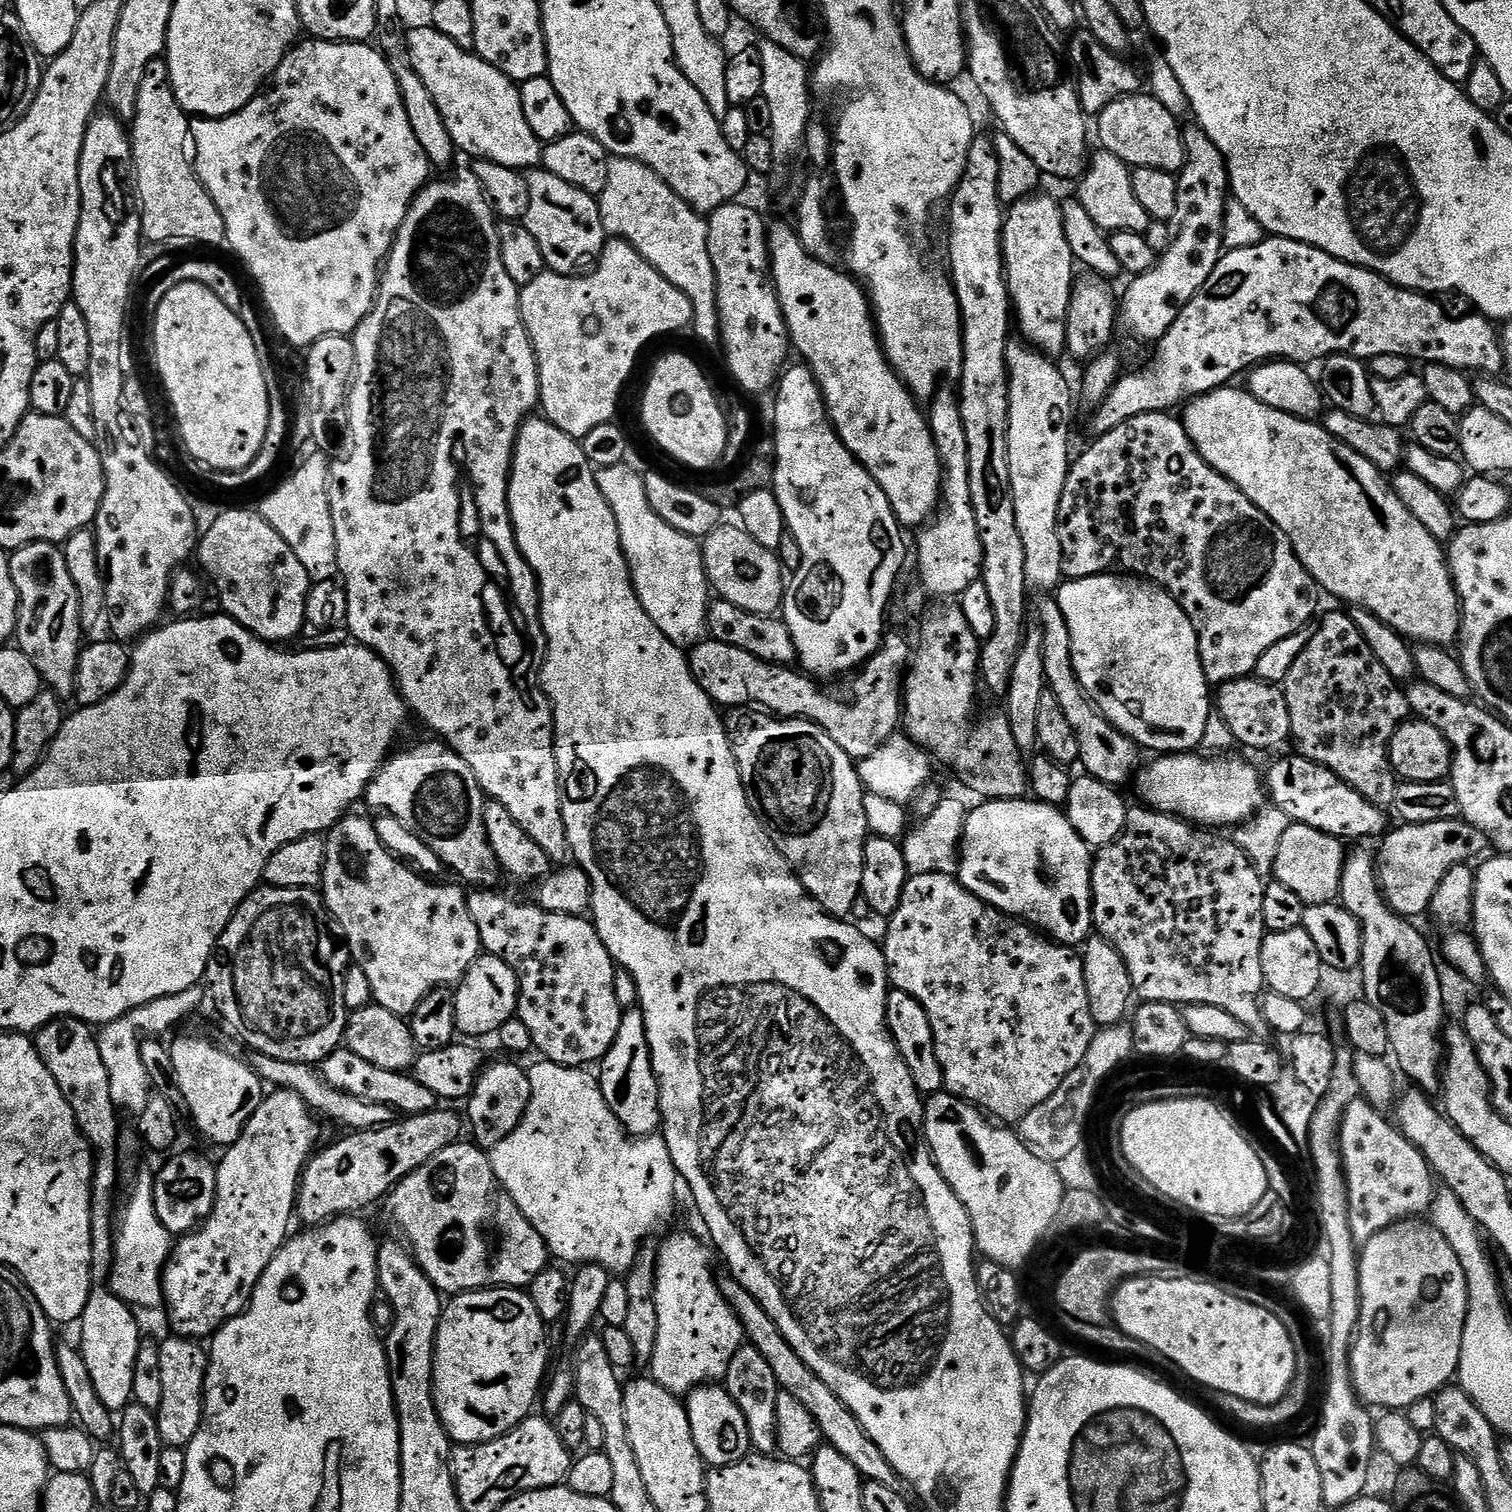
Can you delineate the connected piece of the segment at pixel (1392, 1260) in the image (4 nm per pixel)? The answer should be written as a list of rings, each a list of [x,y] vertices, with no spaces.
[[[1413,1218],[1399,1220],[1394,1226],[1374,1234],[1374,1238],[1363,1241],[1360,1258],[1360,1317],[1356,1327],[1356,1339],[1352,1342],[1350,1353],[1350,1375],[1352,1386],[1357,1396],[1365,1405],[1377,1404],[1380,1410],[1407,1410],[1414,1402],[1435,1397],[1441,1388],[1453,1383],[1460,1366],[1462,1350],[1462,1334],[1468,1313],[1468,1291],[1466,1290],[1466,1274],[1462,1274],[1462,1262],[1458,1262],[1458,1254],[1442,1238],[1442,1234],[1427,1219]]]

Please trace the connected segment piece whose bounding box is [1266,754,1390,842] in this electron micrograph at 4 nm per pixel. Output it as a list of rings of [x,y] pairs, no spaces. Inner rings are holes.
[[[1299,754],[1284,756],[1266,768],[1266,792],[1271,803],[1293,822],[1314,826],[1314,830],[1322,830],[1328,836],[1341,841],[1364,840],[1367,836],[1380,838],[1389,831],[1389,813],[1383,808],[1374,806],[1358,790],[1354,790],[1338,774],[1334,774],[1326,766],[1316,764],[1313,760]]]

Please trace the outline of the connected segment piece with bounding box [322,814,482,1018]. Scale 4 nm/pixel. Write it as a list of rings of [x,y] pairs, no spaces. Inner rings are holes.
[[[349,814],[345,816],[344,819],[339,820],[327,833],[326,843],[328,849],[326,850],[324,878],[322,881],[324,905],[328,908],[328,911],[332,913],[332,919],[338,925],[339,931],[343,935],[355,967],[357,964],[357,966],[364,971],[364,976],[368,979],[368,988],[372,991],[371,999],[375,1001],[375,1003],[381,1004],[386,1010],[390,1010],[394,1014],[408,1018],[411,1017],[412,1011],[418,1006],[418,1002],[422,1002],[422,998],[426,998],[426,994],[430,994],[436,988],[459,985],[460,980],[466,974],[466,970],[482,952],[478,926],[474,922],[474,918],[468,909],[468,896],[466,892],[463,892],[465,889],[461,887],[459,883],[456,883],[457,885],[431,884],[431,882],[428,881],[431,879],[425,878],[419,871],[413,870],[403,859],[398,858],[395,853],[379,840],[379,836],[375,832],[373,821],[369,818],[367,820],[364,816]],[[348,848],[356,855],[356,860],[360,863],[360,876],[355,876],[355,874],[348,869]]]

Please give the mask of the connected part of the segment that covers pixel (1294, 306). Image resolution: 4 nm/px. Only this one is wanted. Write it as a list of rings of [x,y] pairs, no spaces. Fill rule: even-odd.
[[[1269,235],[1262,242],[1258,242],[1254,246],[1227,249],[1221,255],[1218,266],[1214,266],[1210,278],[1206,278],[1202,290],[1198,290],[1198,294],[1194,294],[1194,298],[1190,298],[1190,302],[1178,314],[1174,326],[1170,326],[1170,330],[1155,345],[1156,361],[1149,368],[1144,368],[1141,372],[1134,373],[1133,376],[1127,376],[1127,374],[1121,375],[1117,379],[1115,386],[1105,394],[1104,399],[1095,405],[1096,413],[1089,418],[1088,428],[1092,431],[1091,435],[1093,437],[1105,436],[1107,432],[1114,430],[1114,426],[1118,426],[1138,414],[1168,412],[1172,410],[1175,404],[1181,403],[1180,405],[1183,405],[1185,402],[1197,396],[1202,396],[1206,392],[1212,392],[1216,388],[1231,385],[1235,381],[1232,379],[1239,372],[1241,374],[1247,373],[1253,366],[1271,362],[1277,358],[1290,360],[1293,364],[1308,366],[1311,365],[1311,360],[1320,362],[1326,356],[1343,354],[1345,356],[1354,356],[1357,360],[1371,362],[1378,354],[1398,354],[1399,356],[1408,357],[1409,361],[1412,362],[1420,360],[1419,362],[1423,362],[1424,364],[1445,364],[1446,366],[1454,366],[1461,370],[1467,370],[1472,374],[1499,377],[1505,371],[1505,367],[1504,348],[1500,345],[1500,332],[1497,325],[1489,320],[1488,317],[1479,314],[1471,314],[1472,316],[1447,316],[1444,313],[1443,306],[1436,300],[1439,299],[1422,292],[1414,292],[1411,288],[1400,288],[1397,284],[1391,284],[1379,272],[1371,272],[1369,268],[1359,268],[1356,264],[1348,264],[1346,261],[1334,258],[1314,246],[1303,244],[1297,240],[1291,240],[1285,236]]]

